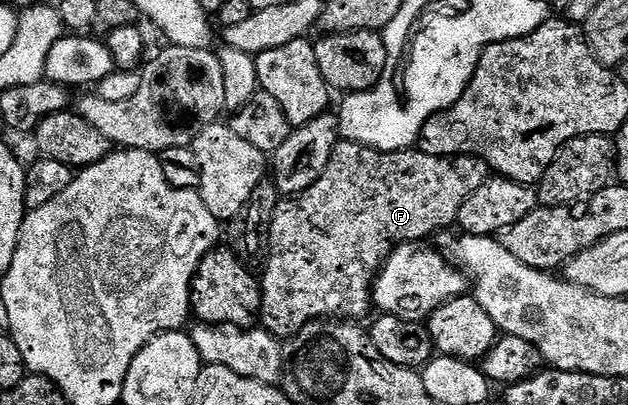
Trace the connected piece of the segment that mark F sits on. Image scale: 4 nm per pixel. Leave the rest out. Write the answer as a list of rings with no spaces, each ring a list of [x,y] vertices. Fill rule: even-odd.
[[[339,140],[337,147],[332,151],[332,159],[328,159],[328,167],[324,167],[320,179],[316,179],[316,183],[312,183],[312,187],[308,187],[302,193],[287,196],[274,206],[274,214],[270,216],[268,230],[268,256],[265,258],[264,268],[261,270],[263,273],[260,273],[262,286],[261,328],[274,337],[285,339],[295,336],[309,321],[354,319],[357,318],[354,317],[357,313],[364,312],[366,308],[369,310],[372,301],[368,296],[368,290],[371,288],[378,270],[390,258],[396,246],[399,243],[422,243],[433,238],[439,231],[449,230],[457,222],[460,207],[464,207],[464,199],[468,199],[468,195],[472,191],[476,191],[476,187],[483,185],[491,173],[490,166],[478,157],[437,157],[423,153],[414,147],[402,149],[398,153],[381,153],[379,149],[369,149],[367,145],[357,145],[355,141]]]

